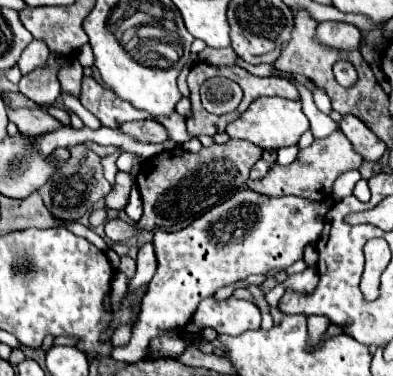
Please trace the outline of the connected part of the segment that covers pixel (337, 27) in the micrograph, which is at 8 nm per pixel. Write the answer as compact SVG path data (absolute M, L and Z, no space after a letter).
M318 22L316 38L334 50L356 50L362 42L362 32L346 22Z

